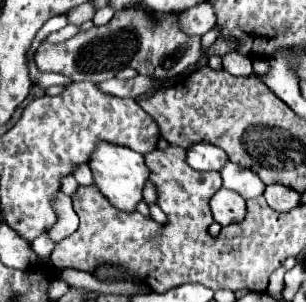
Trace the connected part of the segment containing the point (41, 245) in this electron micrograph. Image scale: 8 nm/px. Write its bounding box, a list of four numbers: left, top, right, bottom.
[31,233,55,257]

